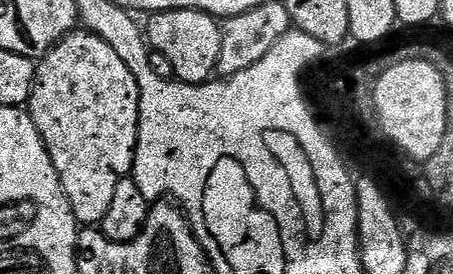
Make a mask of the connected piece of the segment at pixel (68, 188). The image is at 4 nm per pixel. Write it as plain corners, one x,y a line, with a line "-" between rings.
76,30
63,37
38,61
29,111
57,170
57,178
61,178
61,186
76,220
83,226
102,225
105,213
113,203
117,182
130,177
135,166
139,122
139,92
135,75
121,62
121,54
117,54
109,42
89,31

